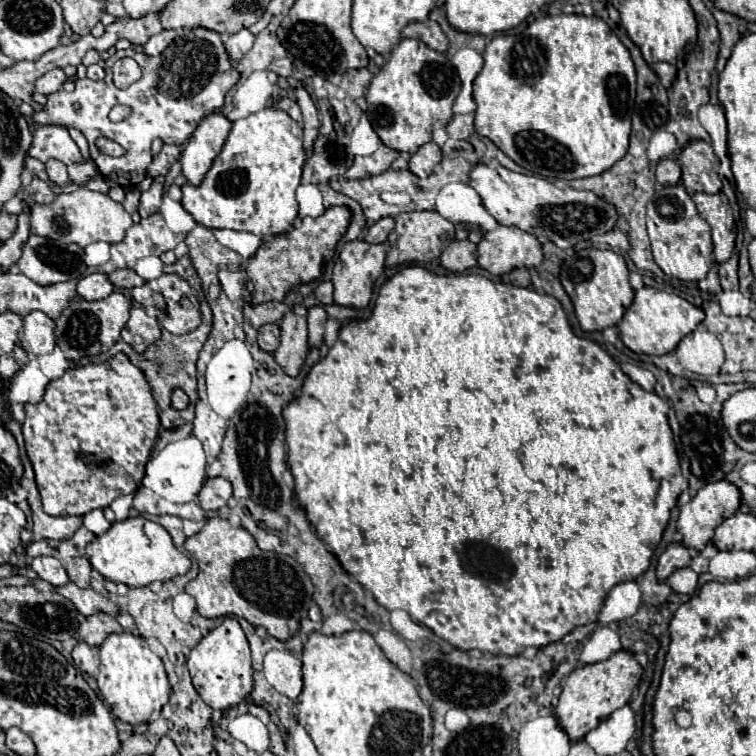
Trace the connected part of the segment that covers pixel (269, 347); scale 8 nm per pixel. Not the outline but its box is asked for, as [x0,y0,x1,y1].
[258,324,280,352]

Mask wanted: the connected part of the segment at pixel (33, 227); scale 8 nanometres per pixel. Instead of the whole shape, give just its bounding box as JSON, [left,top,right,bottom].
[30,188,132,248]

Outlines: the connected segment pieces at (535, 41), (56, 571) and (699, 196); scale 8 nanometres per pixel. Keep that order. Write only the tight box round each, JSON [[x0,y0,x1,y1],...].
[[472,14,636,180],[30,556,68,586],[692,192,736,262]]

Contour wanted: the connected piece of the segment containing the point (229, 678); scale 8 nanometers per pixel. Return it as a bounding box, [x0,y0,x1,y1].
[186,618,254,710]

